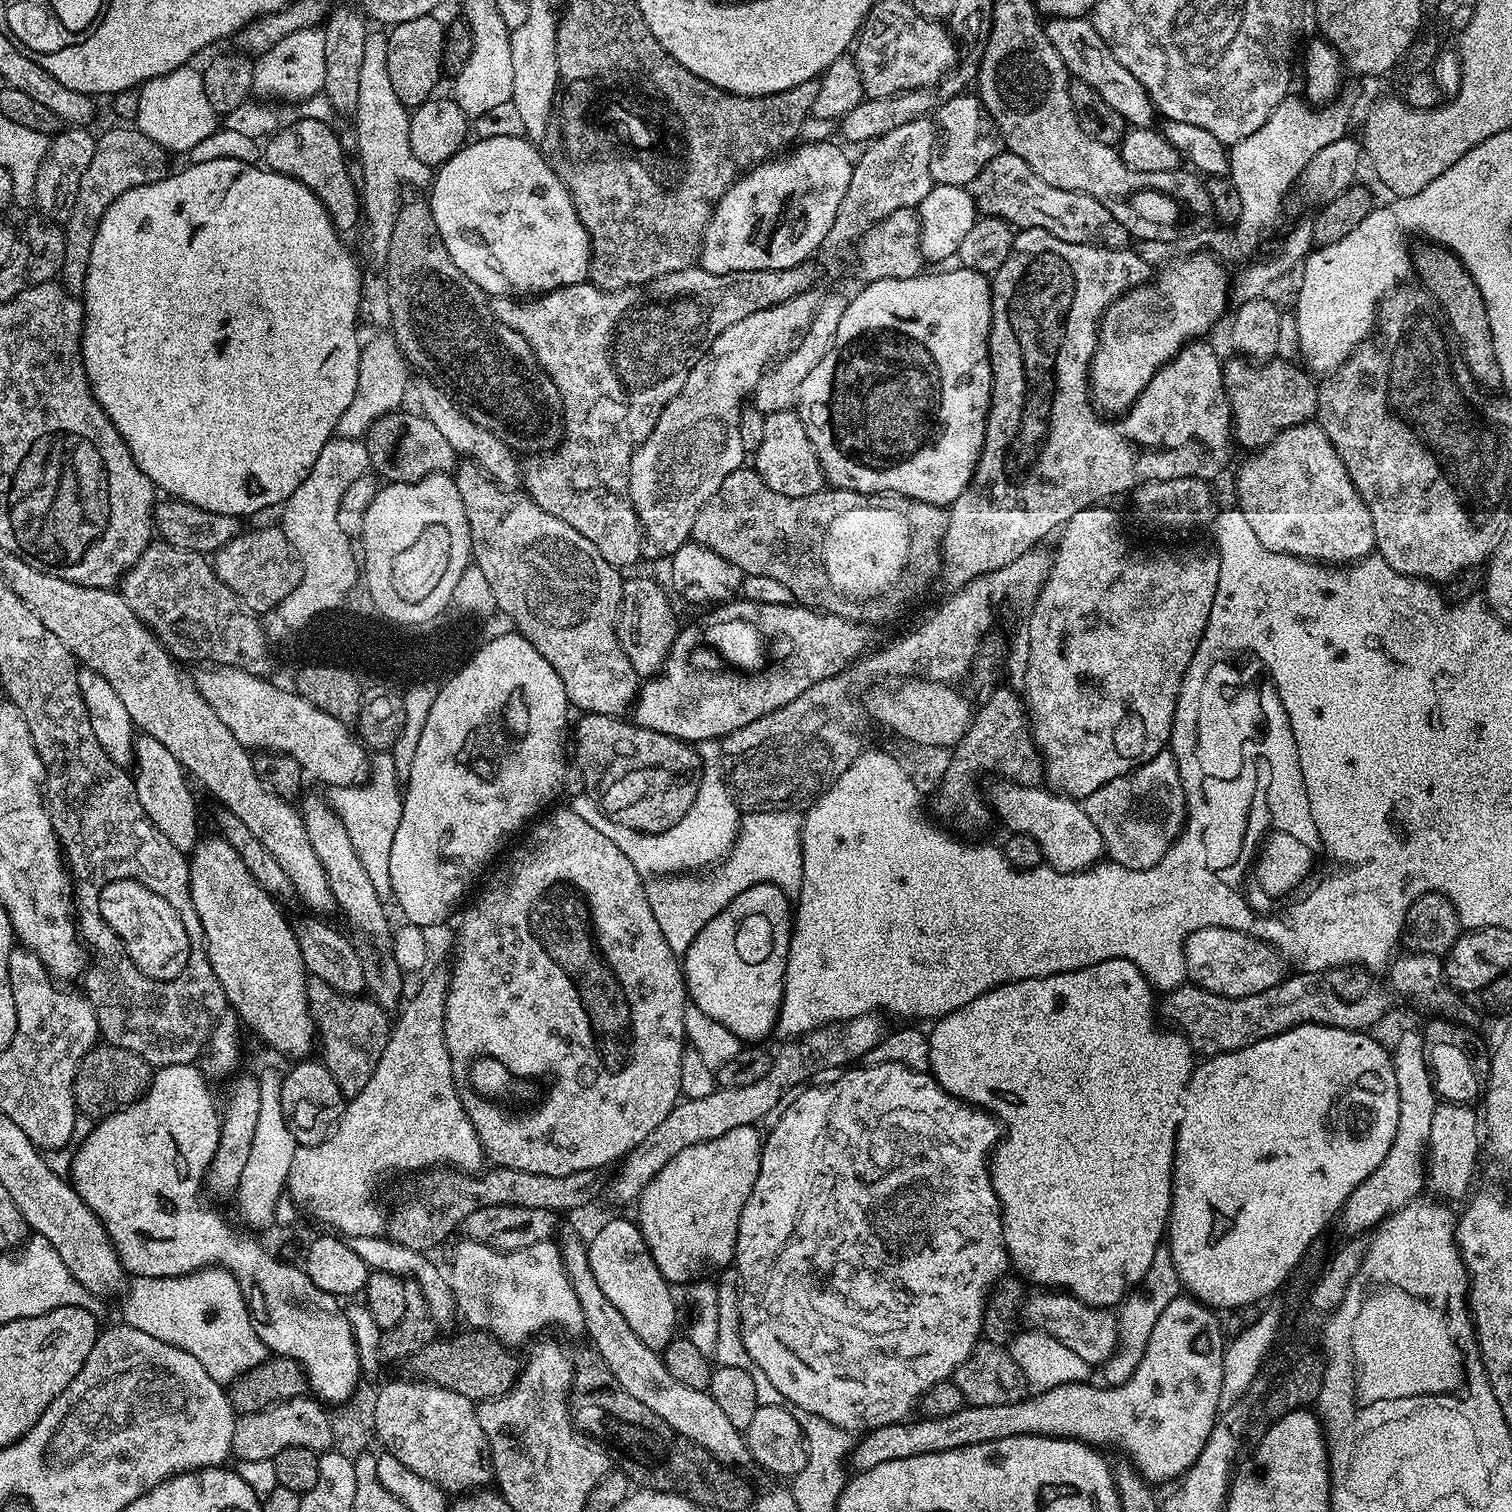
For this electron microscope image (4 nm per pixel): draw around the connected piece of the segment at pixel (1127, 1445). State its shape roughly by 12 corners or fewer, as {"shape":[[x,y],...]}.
{"shape":[[1178,1294],[1125,1384],[874,1428],[851,1471],[1011,1436],[1117,1444],[1153,1486],[1196,1465],[1226,1335]]}

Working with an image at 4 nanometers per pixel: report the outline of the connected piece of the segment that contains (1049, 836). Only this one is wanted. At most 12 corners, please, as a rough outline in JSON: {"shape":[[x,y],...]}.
{"shape":[[1000,782],[991,807],[1059,872],[1105,855],[1083,803]]}

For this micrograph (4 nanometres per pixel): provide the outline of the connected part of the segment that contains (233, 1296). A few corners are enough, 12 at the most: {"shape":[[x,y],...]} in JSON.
{"shape":[[226,1268],[127,1281],[123,1323],[222,1386],[270,1355]]}

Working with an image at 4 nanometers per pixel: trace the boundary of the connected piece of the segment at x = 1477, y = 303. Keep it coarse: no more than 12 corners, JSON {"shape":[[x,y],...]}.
{"shape":[[1449,248],[1412,252],[1467,368],[1503,387],[1486,302]]}

